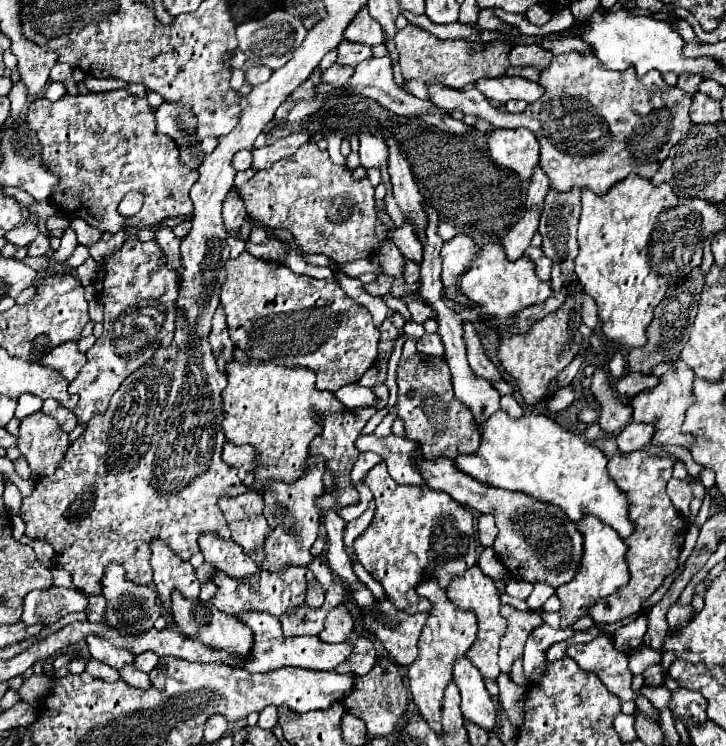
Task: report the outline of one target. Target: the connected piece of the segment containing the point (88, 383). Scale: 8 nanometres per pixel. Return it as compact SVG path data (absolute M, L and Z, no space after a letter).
M134 236L126 238L124 246L104 262L93 285L97 299L100 300L100 304L104 304L104 322L102 322L104 332L96 340L96 344L86 352L86 358L88 358L86 366L82 368L78 378L72 380L68 386L70 392L80 396L78 408L74 410L78 424L88 424L88 420L92 416L104 414L108 410L110 398L120 388L120 384L126 380L126 376L130 376L136 368L140 368L146 360L150 360L154 356L154 352L160 348L162 338L168 332L174 332L174 316L176 316L174 300L178 298L174 272L170 272L170 268L166 268L166 260L164 260L162 250L158 248L156 240L140 242Z

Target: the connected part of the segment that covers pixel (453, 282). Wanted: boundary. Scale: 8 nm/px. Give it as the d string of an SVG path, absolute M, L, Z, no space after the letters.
M456 234L454 238L450 238L442 244L440 256L442 256L444 292L448 298L458 300L458 304L462 304L462 306L474 306L474 304L470 304L470 300L466 300L464 296L458 294L458 280L468 270L472 260L476 258L476 252L478 252L478 246L476 246L474 238L468 234Z

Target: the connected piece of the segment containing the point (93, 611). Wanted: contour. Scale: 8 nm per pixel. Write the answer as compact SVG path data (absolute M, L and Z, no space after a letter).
M88 596L86 614L90 614L90 622L106 622L106 598Z

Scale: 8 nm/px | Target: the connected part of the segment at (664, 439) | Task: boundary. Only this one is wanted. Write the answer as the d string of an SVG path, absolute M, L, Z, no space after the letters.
M678 356L674 358L666 358L670 362L676 362L676 368L666 372L662 378L660 378L660 384L656 388L650 388L650 390L642 390L638 396L634 396L634 400L630 402L632 408L634 408L634 414L632 418L636 422L644 422L644 424L652 424L654 426L654 436L652 436L652 446L684 446L684 448L690 448L694 442L696 442L696 436L694 434L684 434L680 428L682 428L682 422L684 422L684 416L686 416L686 410L688 406L694 402L694 392L692 392L692 380L694 380L694 372L682 364L682 360Z

